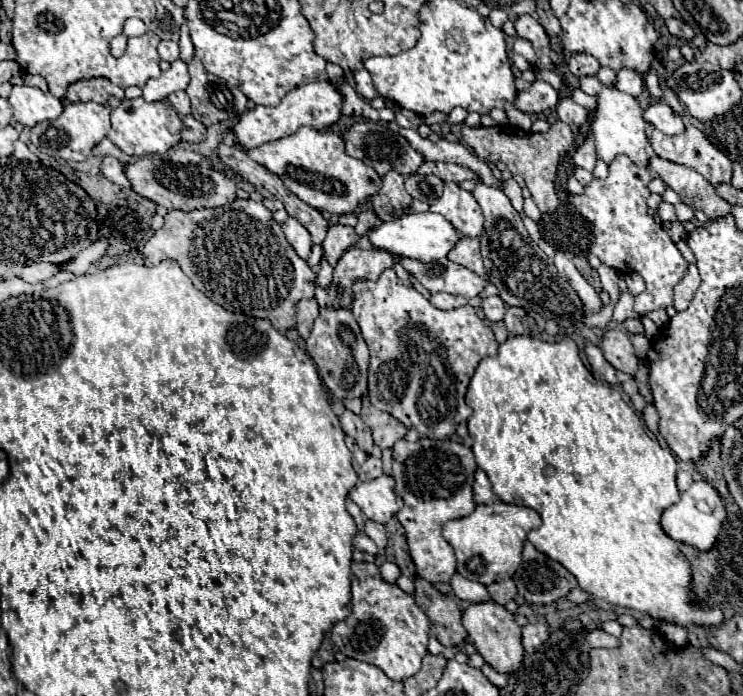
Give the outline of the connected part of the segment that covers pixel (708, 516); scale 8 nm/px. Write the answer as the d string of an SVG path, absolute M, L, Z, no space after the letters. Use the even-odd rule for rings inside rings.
M695 481L687 491L681 493L679 503L667 507L661 517L661 527L675 541L687 543L701 551L709 551L721 531L721 523L725 519L725 505L719 493L707 481Z

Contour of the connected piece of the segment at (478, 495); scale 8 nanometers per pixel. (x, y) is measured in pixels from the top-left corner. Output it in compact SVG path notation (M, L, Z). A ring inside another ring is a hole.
M477 469L477 471L475 471L473 497L475 497L475 503L477 503L477 505L483 505L483 503L493 503L493 491L491 491L491 483L489 483L487 475L485 475L481 469Z

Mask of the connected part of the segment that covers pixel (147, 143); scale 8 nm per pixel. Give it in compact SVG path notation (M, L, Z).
M139 97L139 99L123 101L117 109L111 111L111 131L107 133L107 137L127 155L143 157L149 153L169 151L173 145L181 141L181 129L183 129L183 121L179 119L177 111L171 105L167 105L165 101L147 103Z

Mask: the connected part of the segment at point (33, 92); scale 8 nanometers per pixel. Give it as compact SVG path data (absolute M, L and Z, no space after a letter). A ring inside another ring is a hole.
M29 85L13 87L9 103L15 109L15 119L27 127L33 127L43 119L57 119L63 111L63 103L57 97Z

